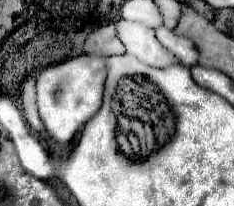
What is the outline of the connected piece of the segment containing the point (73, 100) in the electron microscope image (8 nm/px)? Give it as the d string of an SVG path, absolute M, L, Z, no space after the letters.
M75 56L59 64L51 64L37 74L37 106L47 134L59 142L69 144L73 136L85 126L91 116L101 108L105 84L105 58Z

